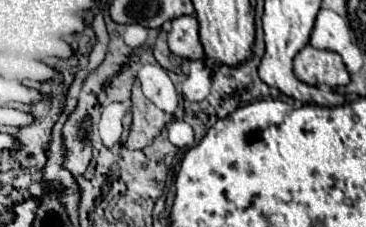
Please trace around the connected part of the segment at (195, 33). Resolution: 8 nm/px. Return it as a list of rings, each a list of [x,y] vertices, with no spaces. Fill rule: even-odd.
[[[179,16],[171,22],[169,48],[173,54],[189,60],[203,58],[203,46],[199,42],[199,24],[195,16]]]

